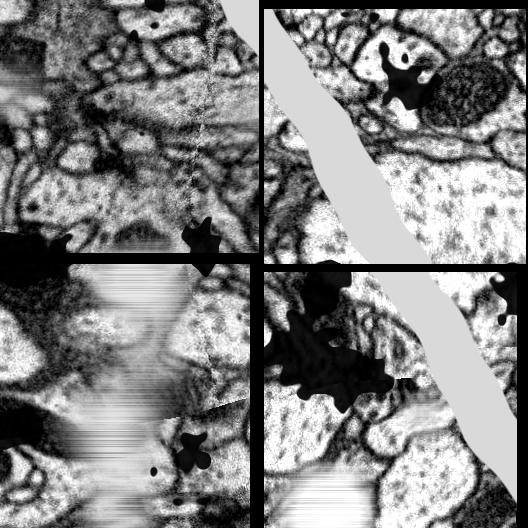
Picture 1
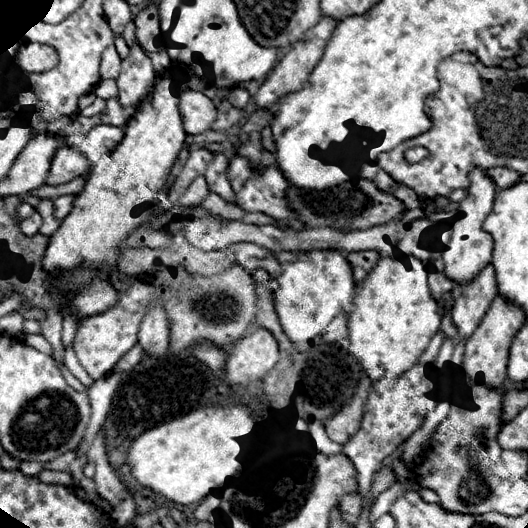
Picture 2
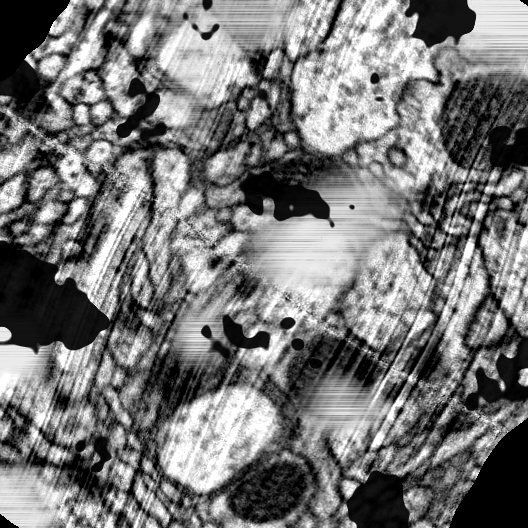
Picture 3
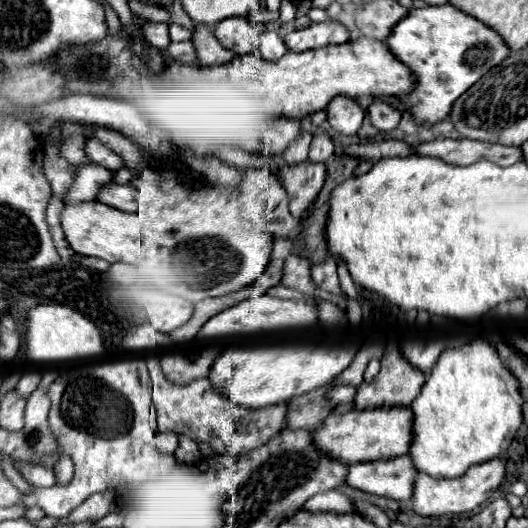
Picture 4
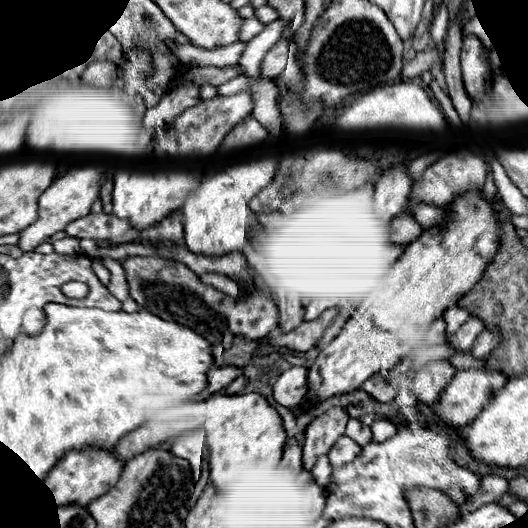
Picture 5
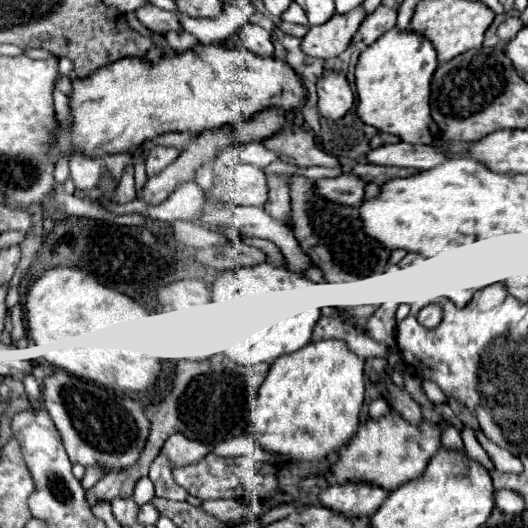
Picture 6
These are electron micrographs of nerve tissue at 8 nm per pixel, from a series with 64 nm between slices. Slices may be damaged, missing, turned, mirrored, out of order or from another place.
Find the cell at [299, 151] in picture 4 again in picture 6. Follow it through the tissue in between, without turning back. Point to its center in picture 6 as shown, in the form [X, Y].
[261, 157]

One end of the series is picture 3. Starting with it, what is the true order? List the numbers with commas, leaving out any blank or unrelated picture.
3, 6, 5, 2, 1, 4

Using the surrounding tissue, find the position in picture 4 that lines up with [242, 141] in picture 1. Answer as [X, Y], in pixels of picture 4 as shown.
[300, 142]

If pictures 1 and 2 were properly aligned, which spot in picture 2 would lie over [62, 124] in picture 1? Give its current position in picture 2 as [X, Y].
[50, 289]

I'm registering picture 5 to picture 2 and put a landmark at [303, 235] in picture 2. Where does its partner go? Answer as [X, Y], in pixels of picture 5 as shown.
[220, 276]

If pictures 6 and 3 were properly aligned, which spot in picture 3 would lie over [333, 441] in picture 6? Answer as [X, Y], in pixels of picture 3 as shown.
[431, 303]

